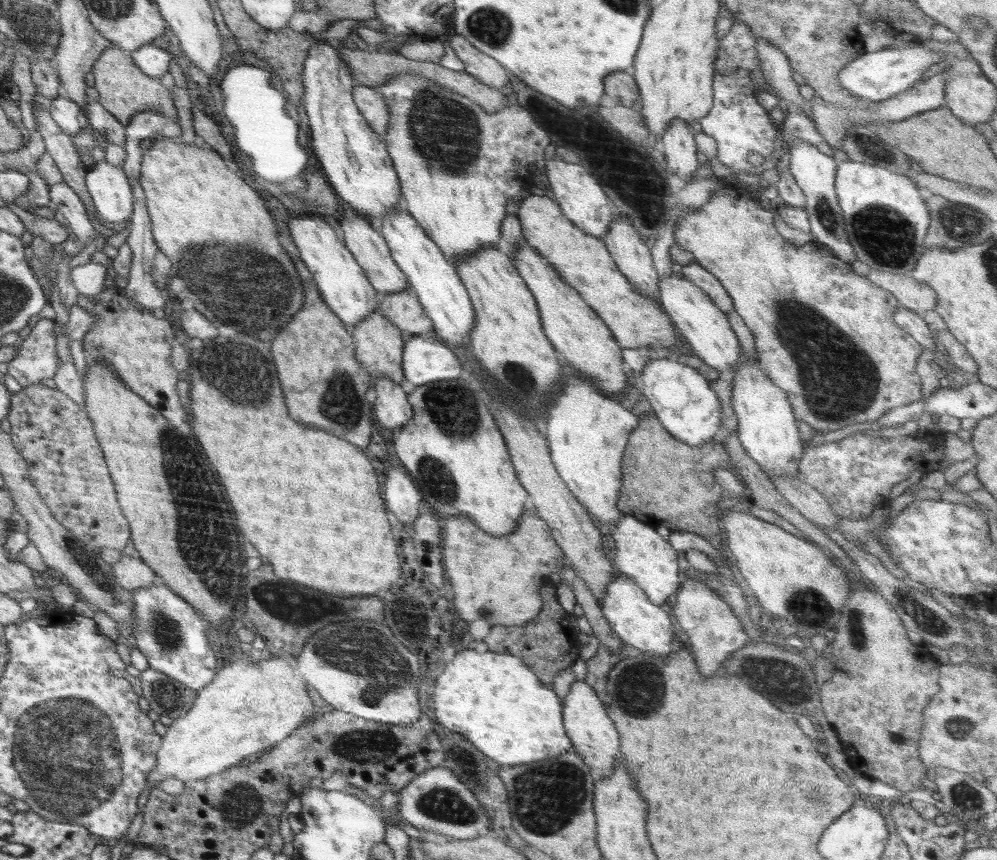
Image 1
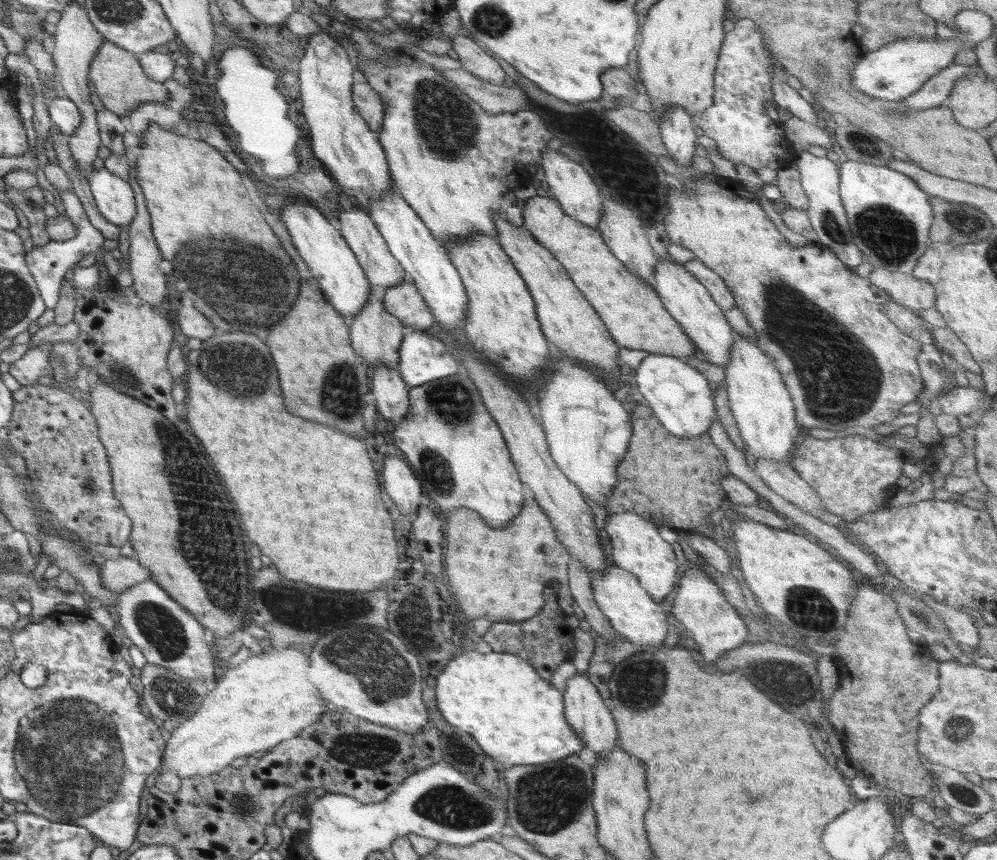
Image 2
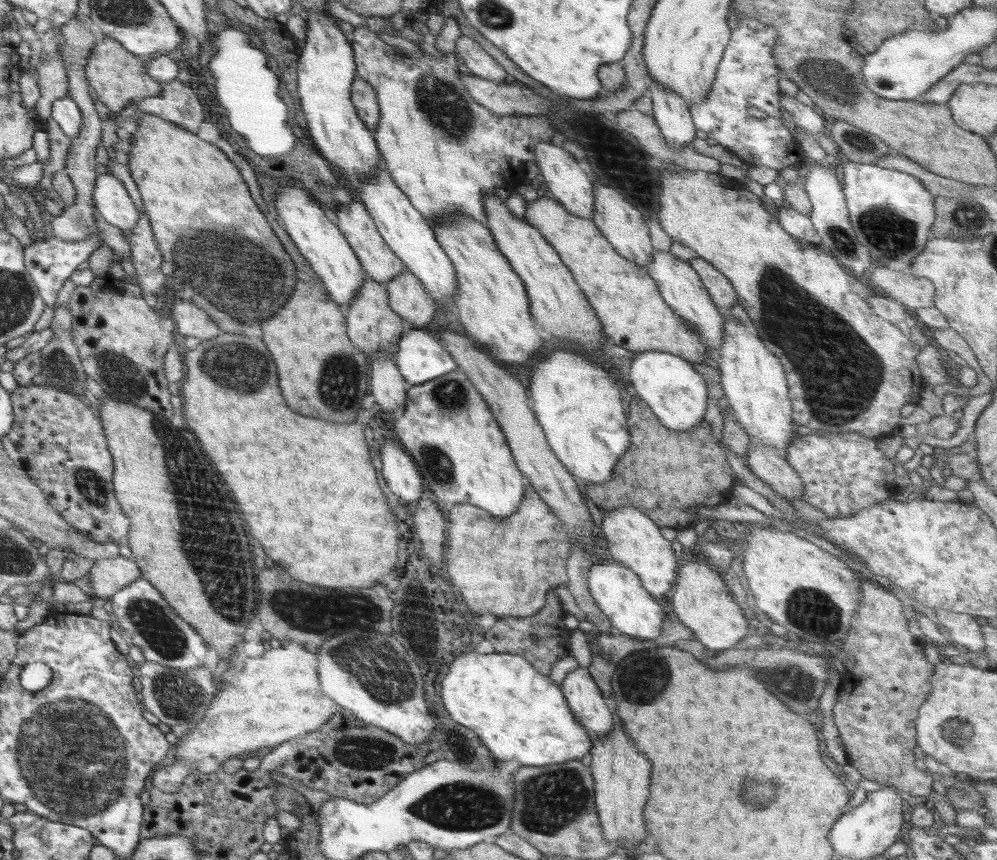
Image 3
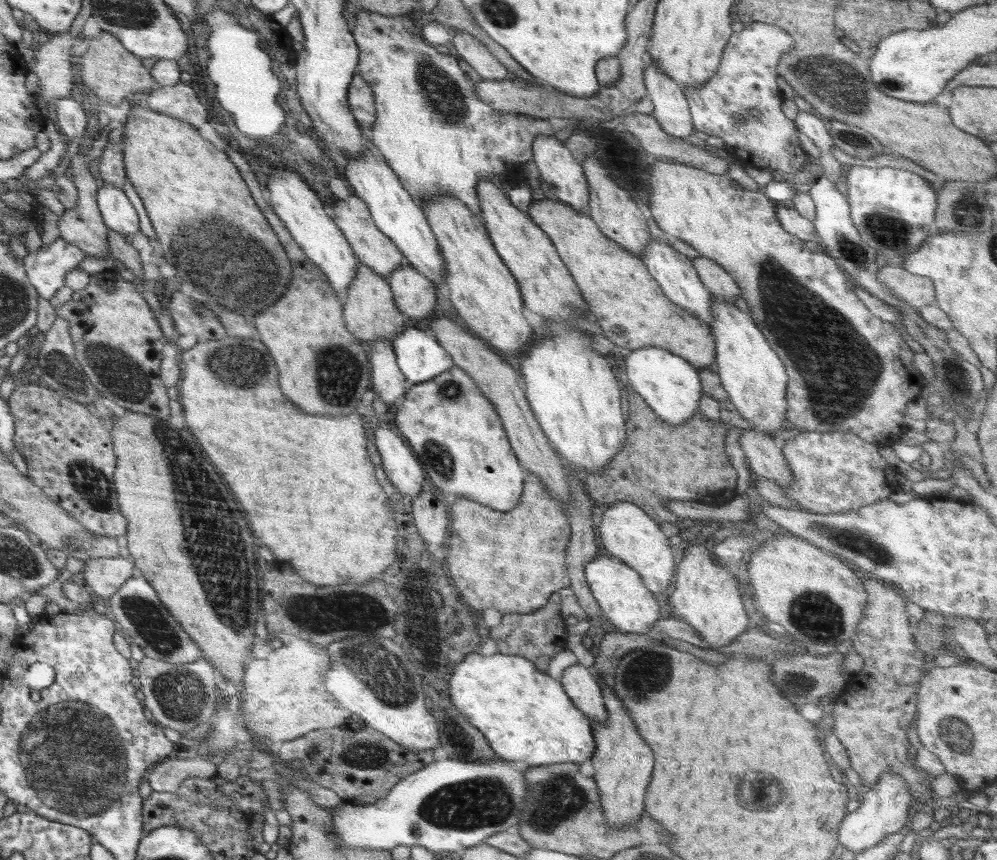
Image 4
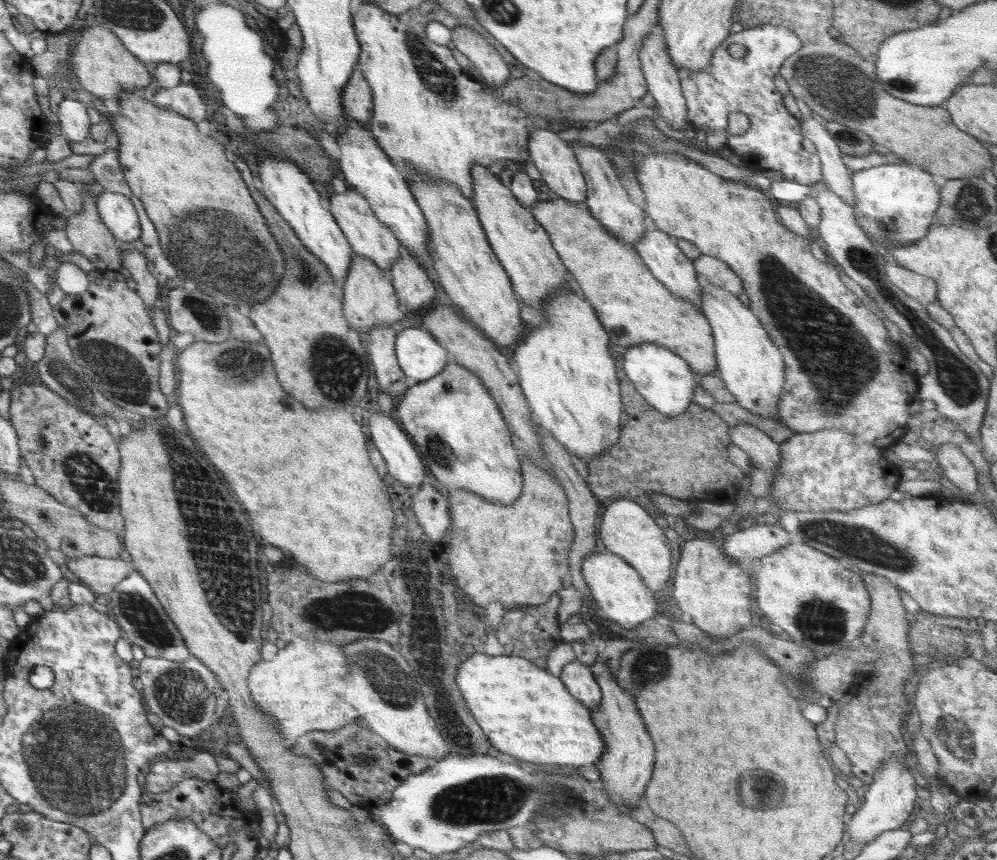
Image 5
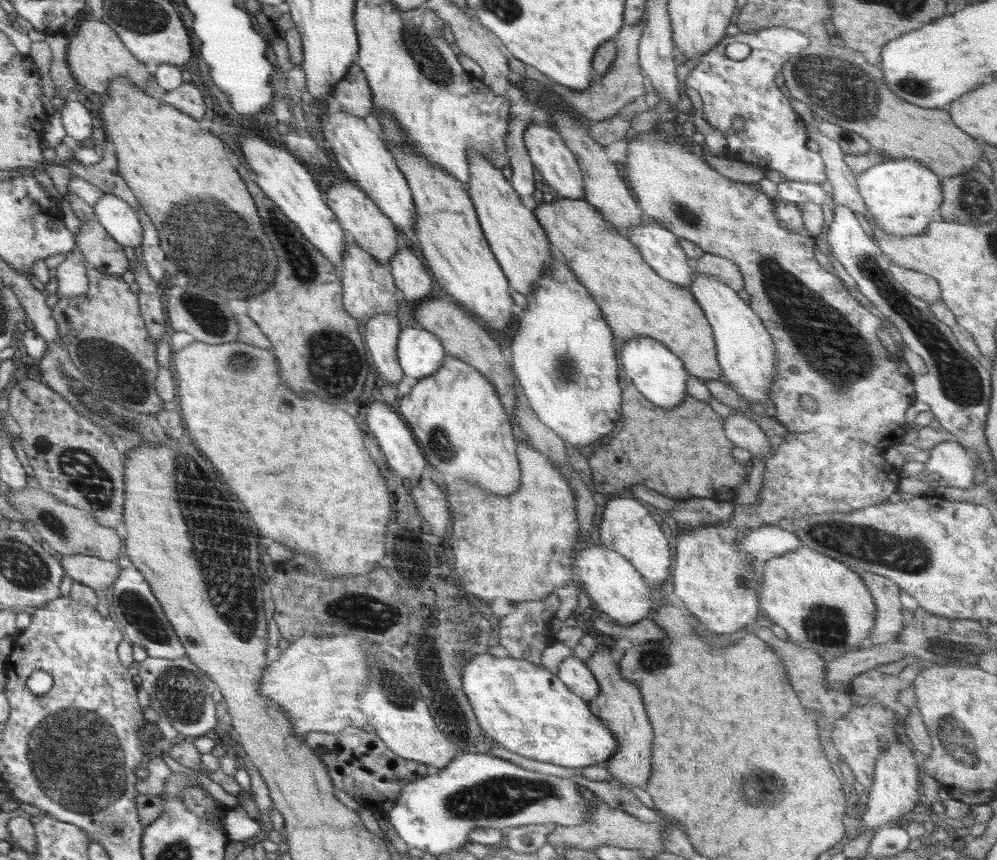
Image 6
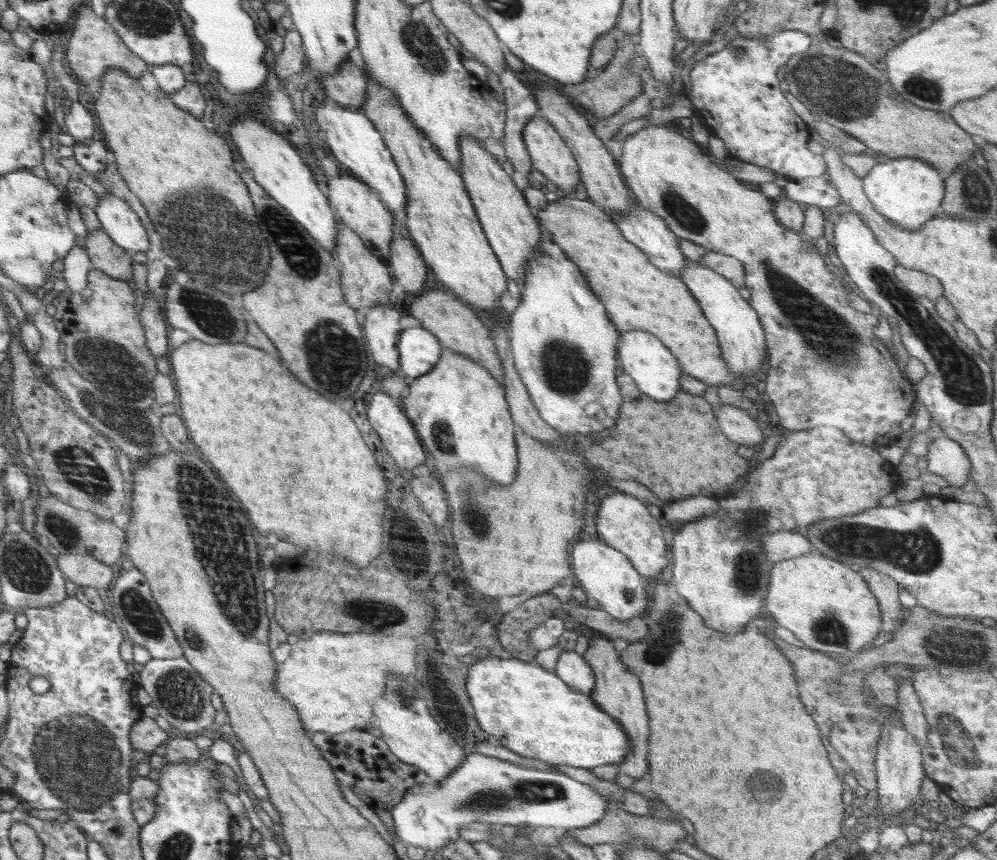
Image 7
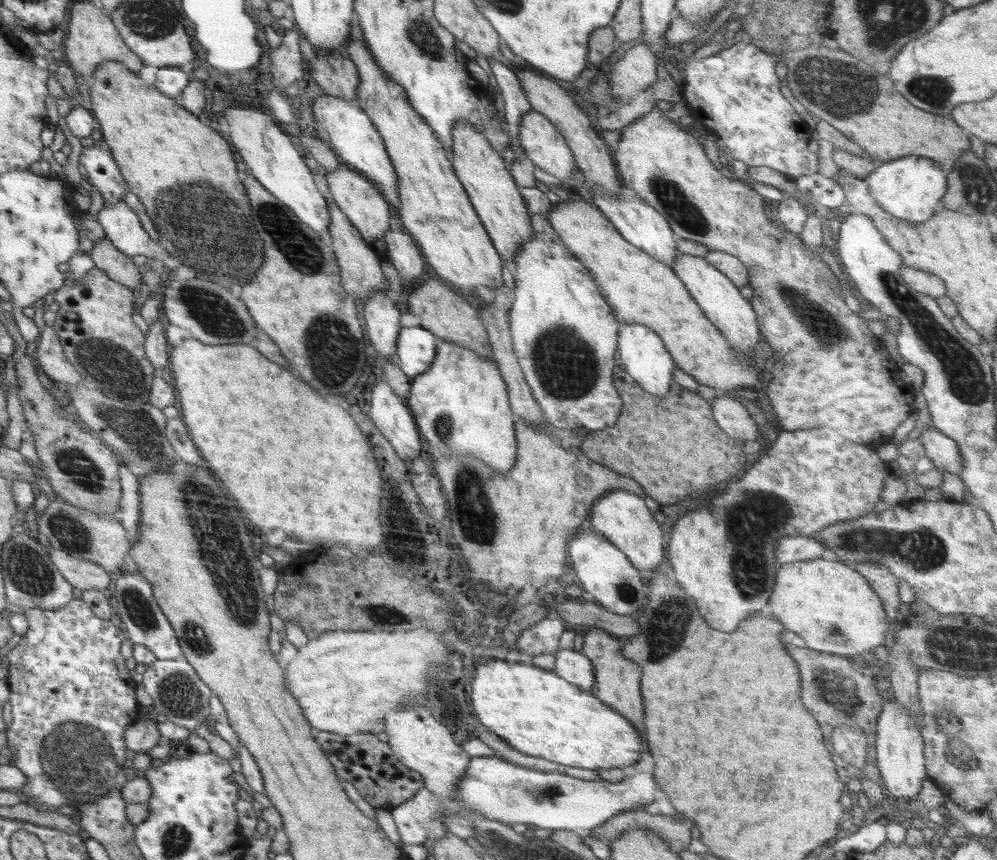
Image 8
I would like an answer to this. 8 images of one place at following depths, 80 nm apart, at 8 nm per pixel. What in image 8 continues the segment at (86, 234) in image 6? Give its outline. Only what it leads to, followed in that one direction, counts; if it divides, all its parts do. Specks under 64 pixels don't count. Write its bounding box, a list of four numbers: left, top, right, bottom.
[90,237,141,288]

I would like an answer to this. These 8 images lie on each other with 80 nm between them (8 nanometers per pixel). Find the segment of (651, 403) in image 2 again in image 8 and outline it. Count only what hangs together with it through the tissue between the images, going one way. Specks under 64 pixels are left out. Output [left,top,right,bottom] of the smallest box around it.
[617,324,675,395]

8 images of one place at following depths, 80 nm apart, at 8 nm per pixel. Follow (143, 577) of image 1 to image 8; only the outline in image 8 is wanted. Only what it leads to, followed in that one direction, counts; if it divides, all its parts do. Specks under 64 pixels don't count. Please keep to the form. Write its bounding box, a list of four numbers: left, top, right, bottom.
[48,549,114,590]

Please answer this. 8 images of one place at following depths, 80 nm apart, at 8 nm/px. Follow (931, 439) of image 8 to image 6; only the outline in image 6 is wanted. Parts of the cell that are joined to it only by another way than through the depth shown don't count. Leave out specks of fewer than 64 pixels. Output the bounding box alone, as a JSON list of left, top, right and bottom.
[924,441,978,491]

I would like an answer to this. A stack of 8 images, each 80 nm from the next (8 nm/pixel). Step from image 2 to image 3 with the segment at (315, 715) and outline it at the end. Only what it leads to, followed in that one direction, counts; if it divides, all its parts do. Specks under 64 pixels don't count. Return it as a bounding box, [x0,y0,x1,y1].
[175,642,343,773]

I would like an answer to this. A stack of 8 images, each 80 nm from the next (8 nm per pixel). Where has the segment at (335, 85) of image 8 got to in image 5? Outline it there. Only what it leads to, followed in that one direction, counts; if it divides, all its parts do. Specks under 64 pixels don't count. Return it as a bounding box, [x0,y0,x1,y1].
[341,66,374,125]

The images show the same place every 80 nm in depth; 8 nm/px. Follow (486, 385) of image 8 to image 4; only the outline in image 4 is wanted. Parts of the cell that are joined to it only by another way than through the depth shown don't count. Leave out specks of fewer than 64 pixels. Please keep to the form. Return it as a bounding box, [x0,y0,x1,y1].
[396,366,526,511]

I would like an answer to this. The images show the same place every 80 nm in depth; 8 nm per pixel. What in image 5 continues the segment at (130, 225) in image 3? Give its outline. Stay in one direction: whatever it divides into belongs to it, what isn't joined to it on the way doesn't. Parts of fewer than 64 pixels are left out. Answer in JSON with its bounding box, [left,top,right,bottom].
[95,191,141,243]

